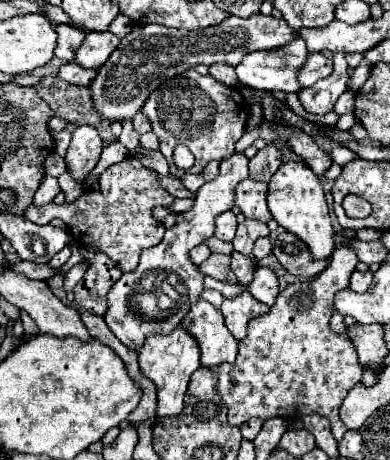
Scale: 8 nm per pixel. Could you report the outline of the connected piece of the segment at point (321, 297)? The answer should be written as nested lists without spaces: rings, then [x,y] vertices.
[[[342,230],[342,236],[346,238],[346,242],[342,246],[338,246],[334,250],[334,254],[330,256],[328,268],[316,276],[312,282],[304,282],[304,284],[290,284],[286,290],[282,290],[276,298],[276,304],[270,308],[268,314],[252,320],[248,324],[248,336],[244,340],[240,340],[240,352],[234,364],[220,364],[216,368],[212,368],[218,376],[218,392],[224,400],[224,404],[228,406],[228,422],[232,426],[242,426],[244,422],[252,420],[252,418],[274,418],[280,416],[288,422],[294,420],[302,420],[306,414],[322,414],[330,420],[332,424],[332,434],[336,440],[340,440],[346,434],[346,426],[342,424],[342,420],[338,418],[338,410],[342,406],[342,400],[346,398],[346,394],[350,392],[352,386],[356,386],[362,378],[362,368],[358,364],[354,346],[350,344],[350,338],[346,332],[336,334],[330,330],[328,322],[332,316],[332,298],[338,290],[348,288],[348,280],[352,276],[352,272],[356,270],[356,264],[360,262],[356,252],[348,246],[348,240],[354,240],[354,232],[352,230]]]

